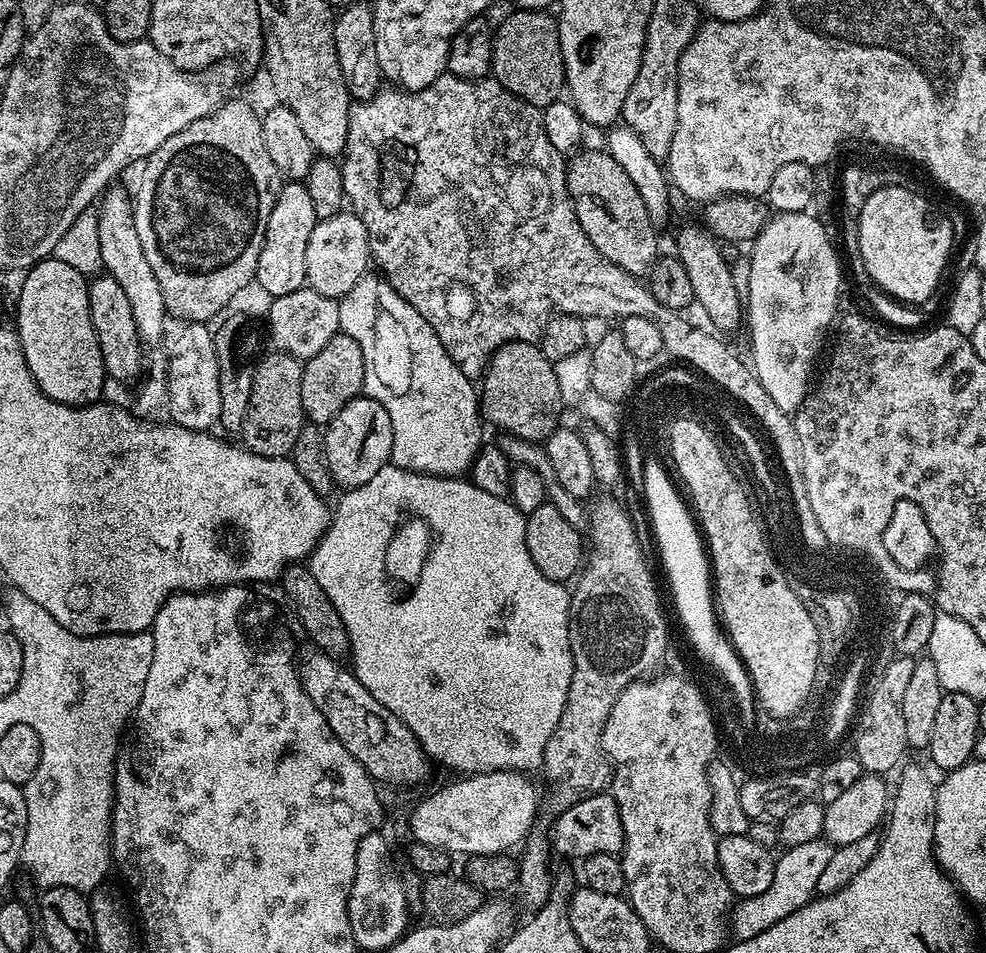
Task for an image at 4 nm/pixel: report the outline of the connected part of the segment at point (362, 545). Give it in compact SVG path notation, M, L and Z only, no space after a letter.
M391 462L385 464L382 470L378 470L378 474L374 474L374 478L370 478L370 482L366 482L361 488L349 488L341 496L344 497L341 498L340 505L334 508L331 513L328 529L325 530L324 536L312 551L310 567L314 578L318 578L318 586L322 586L322 590L326 590L326 598L330 598L330 602L334 602L334 610L338 610L338 614L342 618L344 629L348 635L350 667L355 672L358 682L362 682L362 686L366 686L366 690L370 690L370 694L374 694L374 698L378 698L378 702L382 702L382 706L386 706L386 710L390 710L398 718L402 718L402 722L406 722L406 726L410 726L410 730L416 735L420 745L424 747L424 753L428 755L429 760L435 762L439 767L441 764L444 770L451 770L454 766L454 760L472 760L472 774L477 772L532 774L535 768L537 771L544 762L546 742L550 742L554 730L558 730L558 718L562 718L562 710L566 710L566 694L570 694L570 680L574 674L574 658L570 646L569 589L561 581L546 578L546 574L542 574L542 570L538 570L538 566L534 566L534 558L530 558L530 550L526 550L525 513L518 511L513 506L511 499L486 494L486 490L473 484L471 479L454 476L427 476L424 472L411 472L405 468L398 468Z

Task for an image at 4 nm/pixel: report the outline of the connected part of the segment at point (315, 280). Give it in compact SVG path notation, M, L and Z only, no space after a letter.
M351 210L334 214L334 218L317 220L310 234L310 242L306 246L307 287L334 301L350 294L350 290L354 290L354 286L370 268L372 247L368 238L369 234L362 218L358 218Z

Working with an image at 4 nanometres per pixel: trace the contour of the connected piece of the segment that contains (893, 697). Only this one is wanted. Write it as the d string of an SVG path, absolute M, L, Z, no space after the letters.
M896 656L891 660L879 673L880 681L873 686L868 701L863 701L855 717L856 737L852 740L851 751L865 773L888 774L888 771L903 758L904 752L909 751L906 742L906 725L902 719L902 697L915 665L916 660L911 656Z

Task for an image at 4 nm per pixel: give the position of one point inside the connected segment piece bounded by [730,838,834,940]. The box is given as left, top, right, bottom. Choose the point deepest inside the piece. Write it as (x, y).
(794, 884)

